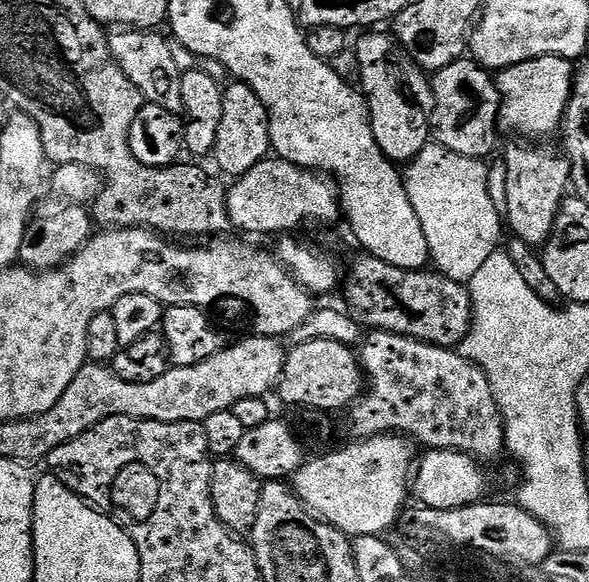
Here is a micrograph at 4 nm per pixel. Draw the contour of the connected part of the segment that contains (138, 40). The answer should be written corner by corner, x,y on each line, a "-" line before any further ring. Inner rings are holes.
115,30
110,33
113,58
125,70
125,74
143,92
146,103
156,104
176,114
183,111
181,98
181,78
183,72
175,61
172,41
159,30
-
167,40
168,41
167,41
-
171,43
171,44
170,44

